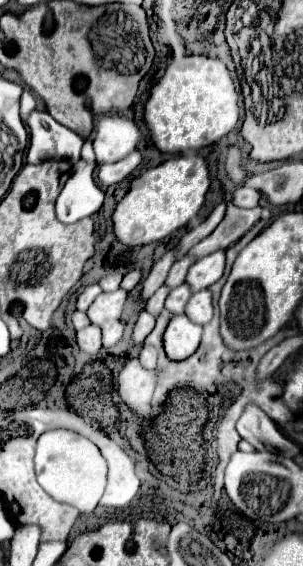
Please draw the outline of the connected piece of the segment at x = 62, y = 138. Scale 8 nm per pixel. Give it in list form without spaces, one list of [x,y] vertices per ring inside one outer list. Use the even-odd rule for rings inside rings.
[[[31,112],[27,124],[31,132],[29,164],[41,164],[45,160],[67,160],[75,164],[79,160],[83,138],[59,124],[49,112]]]

